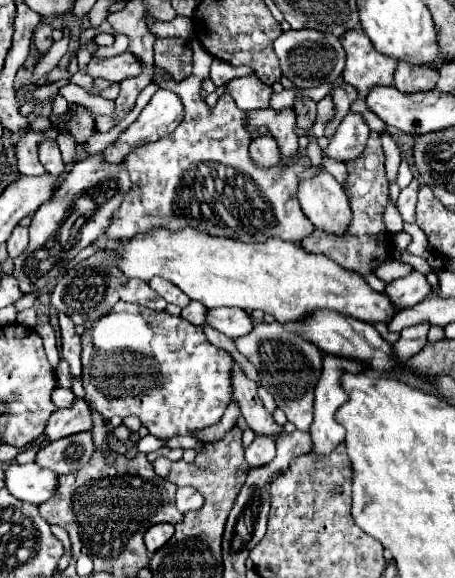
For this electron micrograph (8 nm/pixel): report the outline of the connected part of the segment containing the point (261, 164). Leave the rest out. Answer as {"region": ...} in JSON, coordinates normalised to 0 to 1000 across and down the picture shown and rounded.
{"region":[[[593,232],[558,239],[549,249],[549,273],[567,291],[598,291],[615,280],[615,260],[607,239]]]}

